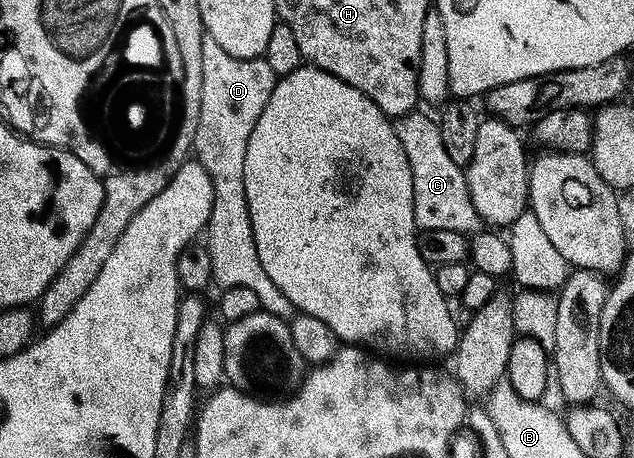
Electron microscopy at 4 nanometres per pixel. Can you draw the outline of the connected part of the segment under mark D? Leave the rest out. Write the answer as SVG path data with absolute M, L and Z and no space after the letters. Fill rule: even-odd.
M212 37L202 39L202 111L198 115L198 131L194 135L192 147L195 160L206 167L210 181L214 183L214 203L206 226L206 244L210 251L212 266L214 266L213 282L217 286L220 284L221 290L230 287L250 287L250 291L258 294L258 303L263 312L288 319L294 313L290 299L286 299L286 295L278 291L278 286L271 281L270 275L266 275L262 267L262 259L258 259L258 247L254 243L254 231L246 203L246 179L244 178L246 141L250 139L250 131L254 131L254 123L258 123L258 115L262 115L262 107L266 107L277 80L276 72L272 70L270 63L266 63L260 57L234 58Z

